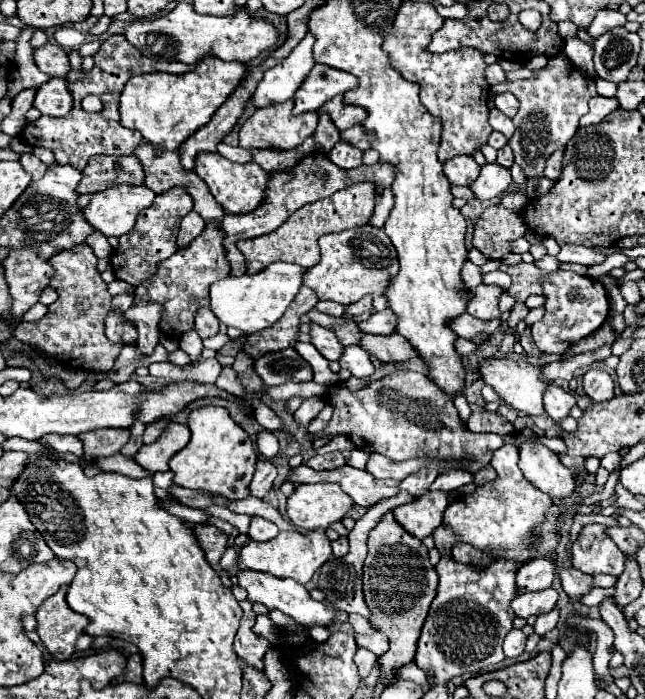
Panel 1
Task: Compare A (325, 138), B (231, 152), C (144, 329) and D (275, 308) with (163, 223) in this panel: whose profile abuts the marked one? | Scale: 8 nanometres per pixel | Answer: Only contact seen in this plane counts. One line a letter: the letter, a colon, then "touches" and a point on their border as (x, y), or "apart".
A: apart
B: apart
C: apart
D: apart

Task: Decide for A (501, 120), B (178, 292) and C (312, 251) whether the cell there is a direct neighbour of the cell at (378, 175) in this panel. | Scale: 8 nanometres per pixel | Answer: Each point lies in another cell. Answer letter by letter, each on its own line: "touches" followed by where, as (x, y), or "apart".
A: apart
B: touches (224, 246)
C: touches (299, 208)

